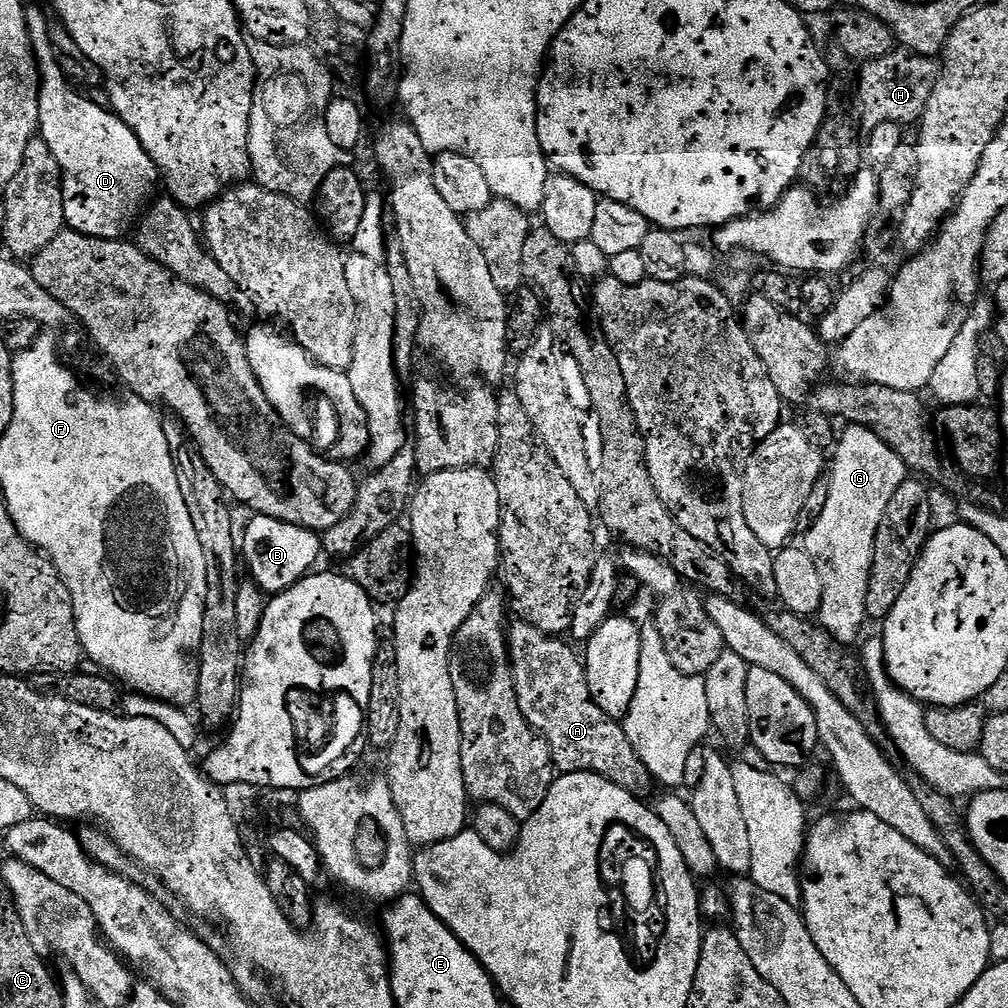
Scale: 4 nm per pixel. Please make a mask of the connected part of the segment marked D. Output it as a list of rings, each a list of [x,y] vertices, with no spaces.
[[[28,8],[26,22],[32,43],[32,52],[36,55],[36,65],[40,68],[40,93],[38,94],[38,114],[40,126],[39,139],[50,146],[50,154],[58,158],[60,174],[64,178],[64,222],[73,232],[80,232],[84,236],[93,236],[103,240],[118,240],[129,235],[130,229],[137,223],[142,209],[149,203],[148,191],[152,183],[157,183],[158,173],[156,163],[146,154],[142,142],[120,121],[115,112],[109,110],[103,103],[95,104],[87,100],[64,76],[60,65],[60,56],[52,46],[49,17],[44,16],[40,8]]]

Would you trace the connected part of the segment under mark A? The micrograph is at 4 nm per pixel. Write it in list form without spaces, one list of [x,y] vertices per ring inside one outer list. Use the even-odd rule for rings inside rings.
[[[517,619],[509,627],[508,646],[512,657],[512,673],[514,686],[518,694],[518,706],[526,718],[526,722],[543,736],[552,751],[552,763],[557,773],[592,772],[595,776],[614,782],[614,786],[624,788],[633,794],[644,794],[648,787],[653,787],[652,775],[646,770],[642,758],[634,750],[630,738],[624,732],[623,723],[612,720],[602,710],[598,710],[598,702],[590,694],[588,670],[583,659],[571,648],[567,639],[551,636],[538,626],[530,626],[525,620]]]

